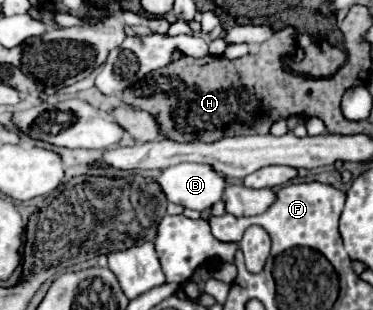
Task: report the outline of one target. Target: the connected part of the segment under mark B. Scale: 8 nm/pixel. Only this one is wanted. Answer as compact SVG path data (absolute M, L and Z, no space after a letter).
M189 162L165 168L161 176L157 176L157 182L161 184L169 202L199 212L219 202L227 188L227 176L221 176L221 172L213 172L209 164Z

